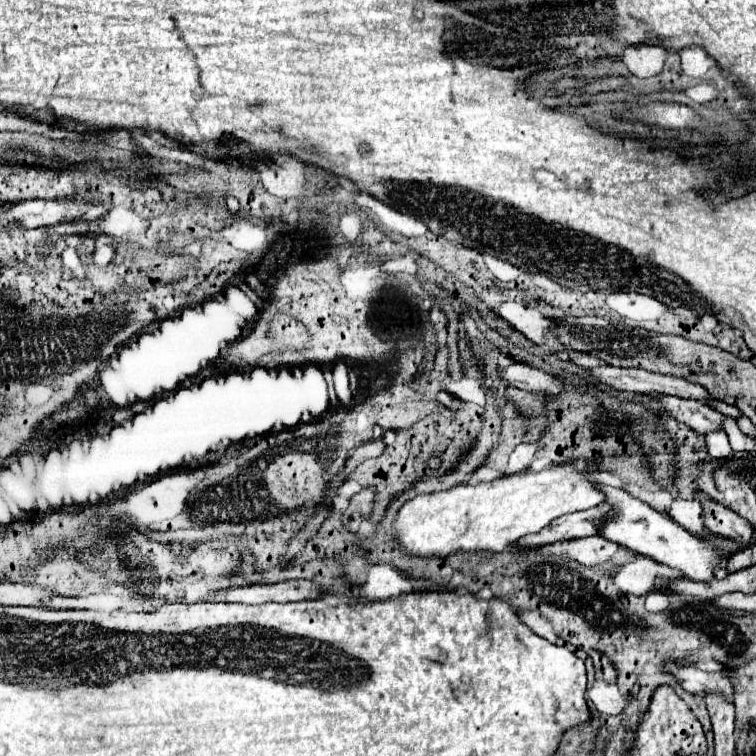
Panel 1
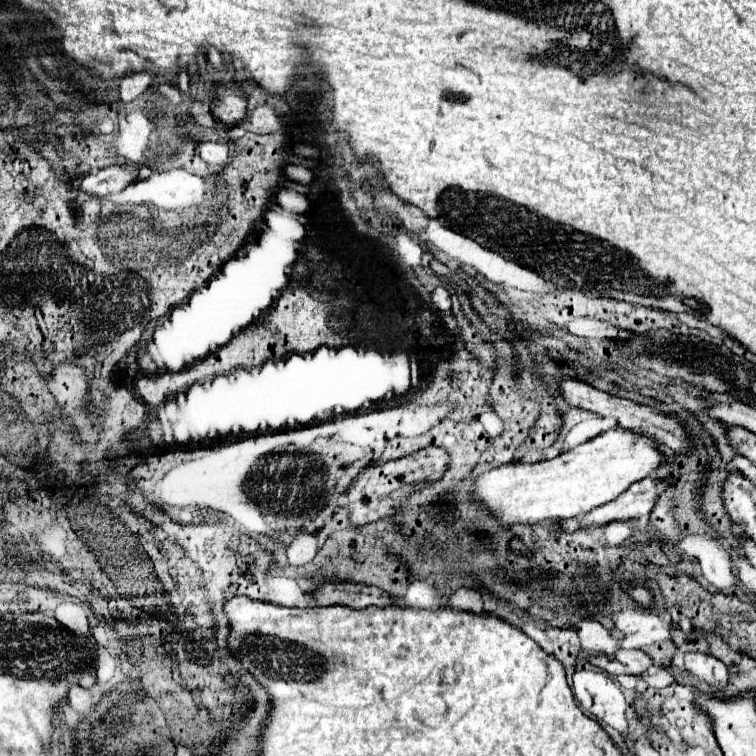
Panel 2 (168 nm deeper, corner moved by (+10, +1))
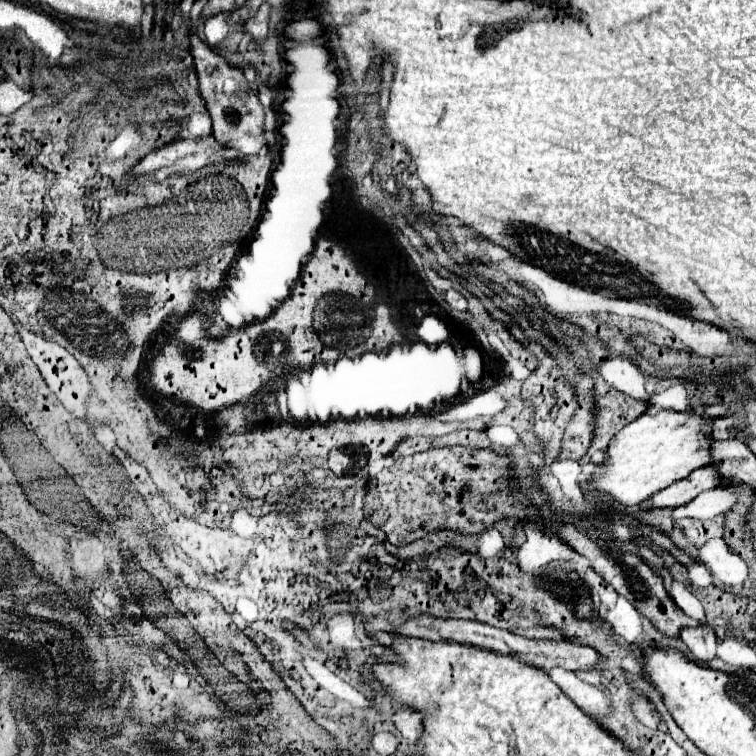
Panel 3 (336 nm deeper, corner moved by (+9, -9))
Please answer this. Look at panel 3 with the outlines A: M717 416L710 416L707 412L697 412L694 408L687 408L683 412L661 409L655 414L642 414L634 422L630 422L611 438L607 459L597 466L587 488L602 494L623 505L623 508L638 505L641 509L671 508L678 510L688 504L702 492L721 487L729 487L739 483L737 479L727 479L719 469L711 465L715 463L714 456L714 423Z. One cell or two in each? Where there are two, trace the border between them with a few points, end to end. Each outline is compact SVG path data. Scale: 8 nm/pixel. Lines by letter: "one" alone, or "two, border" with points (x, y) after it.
A: two, border (710, 466), (694, 469), (687, 476), (659, 490), (639, 505)

